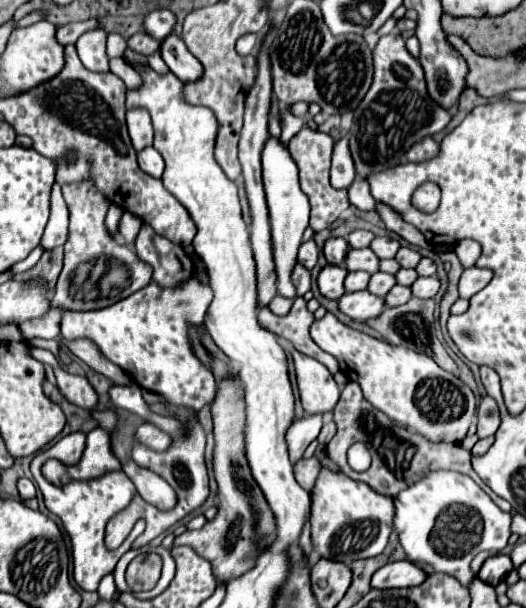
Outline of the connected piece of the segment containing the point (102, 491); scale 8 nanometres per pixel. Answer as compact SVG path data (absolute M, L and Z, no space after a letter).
M82 432L68 434L68 436L64 436L62 440L58 440L54 446L50 446L48 450L38 452L38 454L34 456L34 460L32 460L30 470L32 470L34 480L36 480L36 484L38 484L40 492L42 492L42 496L44 496L46 508L62 520L66 532L70 534L70 540L72 540L72 562L74 562L74 580L76 580L76 584L78 584L82 590L94 592L94 590L98 588L100 580L102 580L106 574L110 574L110 572L114 570L114 566L116 566L116 562L120 560L120 556L122 556L124 552L128 552L130 546L132 546L132 542L144 532L144 522L138 520L138 522L134 524L132 532L128 534L128 538L122 542L122 546L120 546L118 550L108 550L108 548L104 546L104 528L106 528L108 520L110 520L114 514L118 514L120 510L124 510L124 508L130 504L130 500L132 500L132 496L134 496L134 492L136 492L136 488L134 488L134 484L130 482L130 478L128 478L124 472L108 472L108 474L104 474L104 476L100 476L100 478L96 478L96 480L88 480L88 482L68 482L64 488L56 488L54 484L50 484L50 482L42 476L42 466L44 466L46 460L54 458L54 460L62 462L64 466L74 466L74 464L78 464L82 452L84 452L84 434L82 434Z

